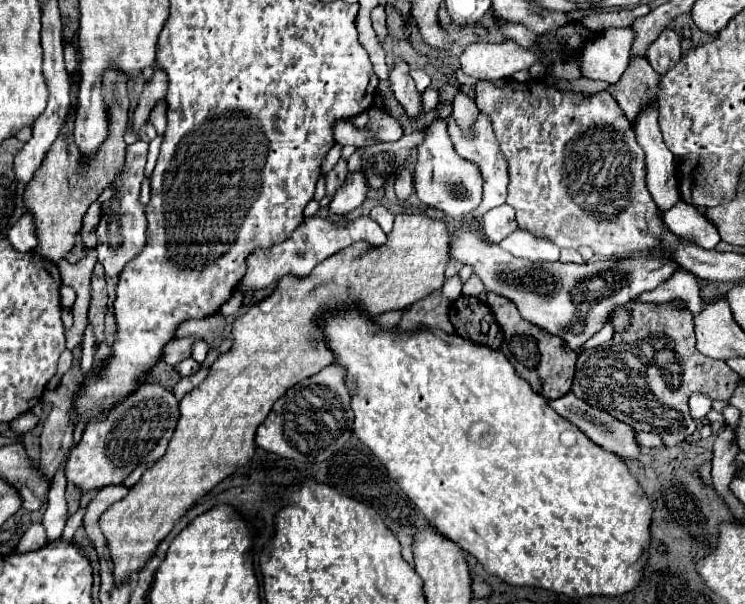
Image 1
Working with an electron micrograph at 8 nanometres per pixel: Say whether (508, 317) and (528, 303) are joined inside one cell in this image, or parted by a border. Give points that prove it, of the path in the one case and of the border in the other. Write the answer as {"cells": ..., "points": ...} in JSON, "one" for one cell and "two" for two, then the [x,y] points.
{"cells":"two","points":[[488,292],[506,297],[517,306],[518,312],[525,321],[545,329],[545,331],[552,333],[554,336],[560,337],[560,340],[566,343]]}

